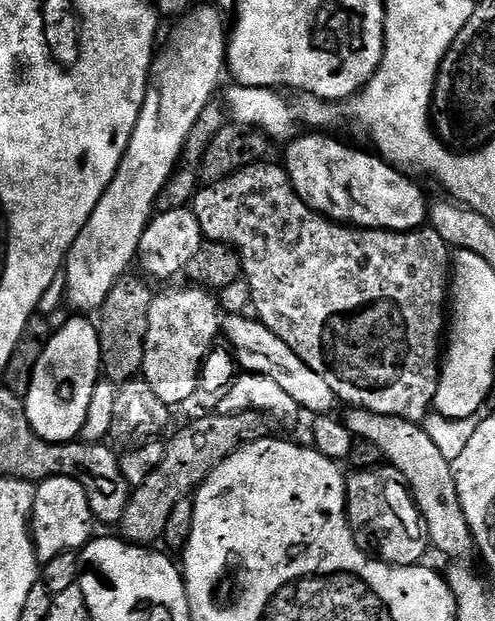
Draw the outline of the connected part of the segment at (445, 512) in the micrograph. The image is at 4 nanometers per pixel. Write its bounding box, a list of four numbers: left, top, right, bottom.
[345,407,475,563]

